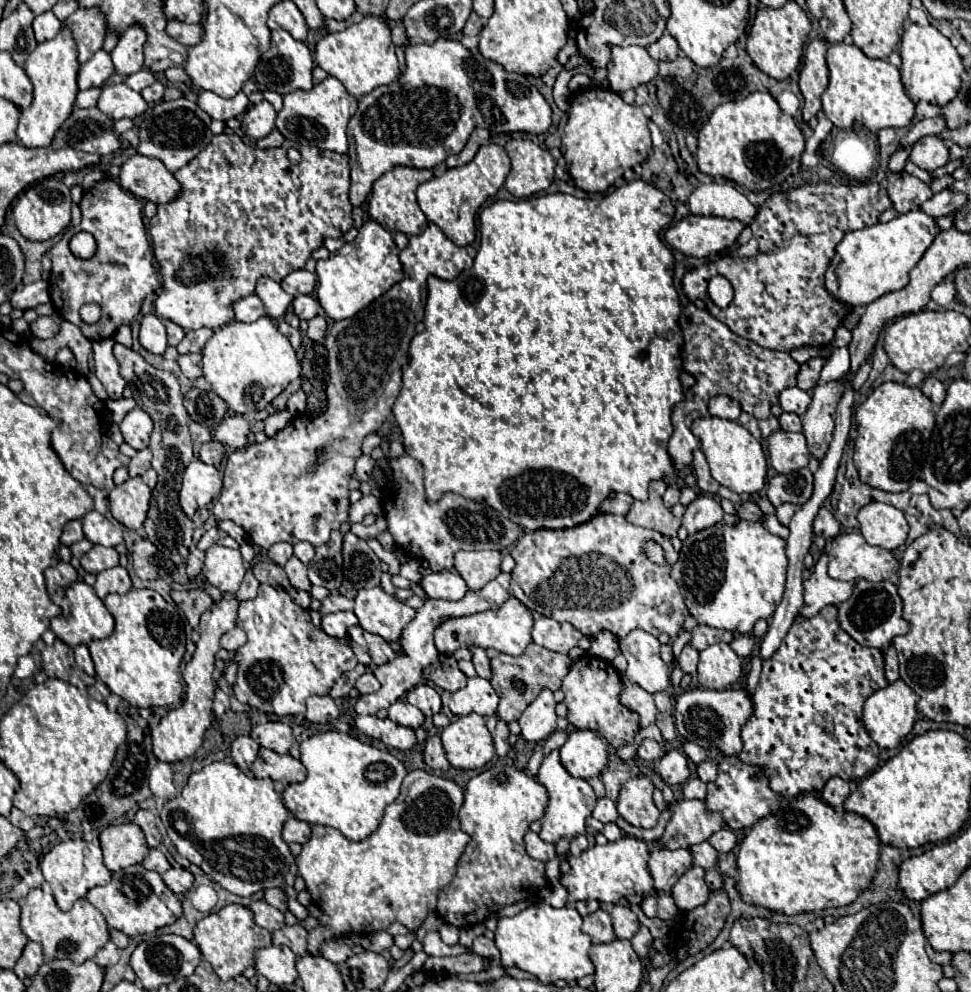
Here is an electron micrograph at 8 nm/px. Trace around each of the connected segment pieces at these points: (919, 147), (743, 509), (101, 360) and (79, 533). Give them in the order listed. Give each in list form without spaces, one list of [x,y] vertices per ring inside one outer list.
[[[929,135],[929,137],[923,137],[919,139],[911,153],[909,153],[909,159],[919,165],[921,169],[925,171],[933,171],[937,167],[943,167],[947,161],[949,161],[949,149],[943,145],[943,141],[935,135]]]
[[[746,501],[737,507],[737,515],[747,521],[760,521],[764,514],[759,506],[751,501]]]
[[[101,339],[93,343],[95,355],[95,375],[105,385],[111,399],[121,399],[125,389],[125,379],[119,375],[119,363],[113,357],[113,339]]]
[[[75,519],[75,521],[69,521],[65,527],[63,527],[63,535],[61,535],[61,543],[63,545],[71,545],[75,541],[81,541],[83,539],[83,529],[81,529],[81,521]]]

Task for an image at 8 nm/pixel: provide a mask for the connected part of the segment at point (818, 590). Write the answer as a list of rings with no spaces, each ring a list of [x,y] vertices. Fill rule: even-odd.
[[[823,553],[805,585],[805,607],[801,611],[803,617],[815,617],[827,605],[839,605],[847,601],[855,589],[853,581],[831,579],[827,573],[829,555]]]

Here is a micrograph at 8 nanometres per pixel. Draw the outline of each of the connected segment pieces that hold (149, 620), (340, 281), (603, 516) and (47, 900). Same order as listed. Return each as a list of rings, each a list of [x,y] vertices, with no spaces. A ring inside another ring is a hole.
[[[131,589],[125,595],[113,593],[107,595],[103,603],[115,619],[115,631],[107,639],[89,643],[97,677],[115,695],[135,707],[181,703],[183,677],[179,667],[185,653],[185,635],[181,633],[177,607],[151,589]]]
[[[365,221],[355,241],[345,243],[341,249],[329,255],[329,259],[317,261],[317,299],[327,317],[333,321],[353,317],[373,299],[389,291],[403,279],[403,267],[399,263],[399,249],[393,237],[375,221]]]
[[[597,513],[593,519],[571,527],[571,529],[537,529],[527,531],[511,551],[515,559],[513,579],[511,579],[511,595],[517,597],[523,605],[527,605],[531,611],[537,611],[545,617],[553,617],[557,621],[567,621],[575,625],[583,635],[591,637],[599,631],[607,629],[617,637],[629,635],[633,629],[643,629],[651,635],[667,633],[669,637],[677,637],[685,617],[689,615],[683,597],[679,595],[677,583],[671,579],[671,565],[677,561],[677,551],[673,549],[669,537],[661,535],[659,531],[637,527],[633,523],[627,523],[623,515],[611,515],[611,513]],[[645,539],[657,539],[663,543],[663,549],[667,553],[667,565],[655,565],[647,559],[647,555],[641,549],[641,543]]]
[[[33,889],[21,903],[21,931],[35,943],[43,947],[45,959],[71,959],[73,963],[83,963],[93,959],[95,953],[109,941],[109,925],[99,909],[95,909],[87,899],[79,899],[73,909],[61,911],[53,895],[43,889]]]

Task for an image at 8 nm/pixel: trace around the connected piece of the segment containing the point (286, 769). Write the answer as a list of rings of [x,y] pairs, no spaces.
[[[259,749],[255,763],[251,765],[255,777],[269,777],[273,781],[281,781],[283,785],[297,783],[305,779],[305,767],[301,761],[293,759],[289,753],[279,755],[271,749]]]

